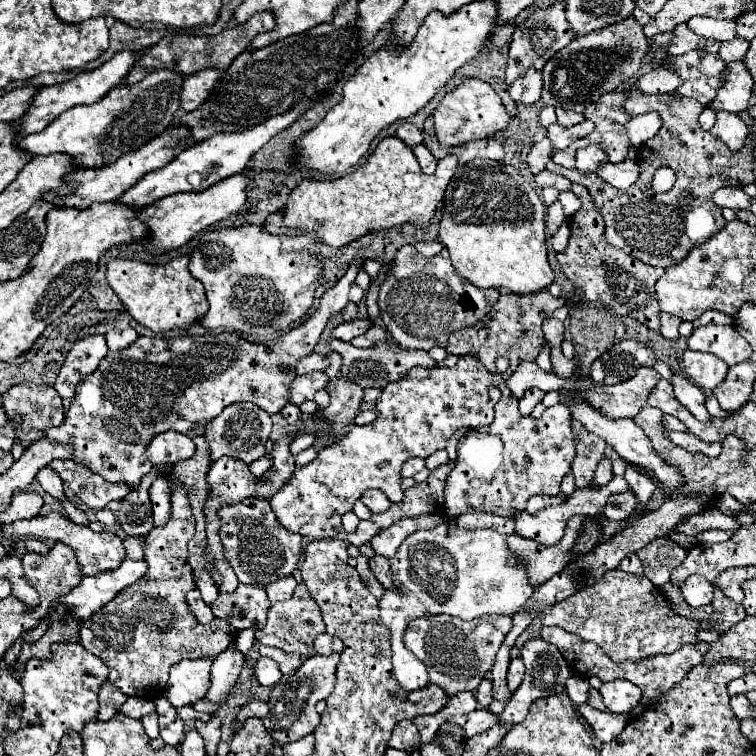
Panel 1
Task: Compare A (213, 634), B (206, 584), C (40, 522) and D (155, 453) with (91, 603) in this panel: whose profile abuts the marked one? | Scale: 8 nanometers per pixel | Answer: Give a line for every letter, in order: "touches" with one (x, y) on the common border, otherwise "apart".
A: touches (120, 591)
B: apart
C: touches (106, 570)
D: apart

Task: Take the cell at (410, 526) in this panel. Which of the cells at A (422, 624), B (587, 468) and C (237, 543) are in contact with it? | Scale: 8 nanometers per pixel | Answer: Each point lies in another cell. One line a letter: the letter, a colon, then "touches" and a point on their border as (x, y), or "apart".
A: apart
B: apart
C: apart

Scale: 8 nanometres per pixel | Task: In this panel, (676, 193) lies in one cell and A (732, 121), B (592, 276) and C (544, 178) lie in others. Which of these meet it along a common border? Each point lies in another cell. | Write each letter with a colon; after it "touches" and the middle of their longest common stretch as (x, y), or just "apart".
A: touches (727, 145)
B: touches (604, 230)
C: touches (561, 174)

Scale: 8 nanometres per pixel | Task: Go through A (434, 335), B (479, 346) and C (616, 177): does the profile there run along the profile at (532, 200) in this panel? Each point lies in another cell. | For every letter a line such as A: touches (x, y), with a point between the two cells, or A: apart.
A: touches (464, 277)
B: touches (523, 295)
C: apart

